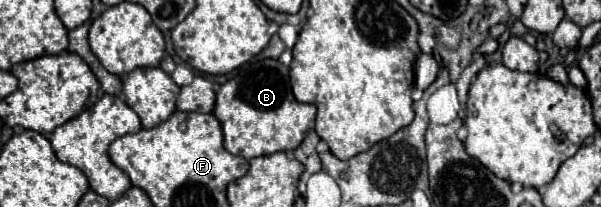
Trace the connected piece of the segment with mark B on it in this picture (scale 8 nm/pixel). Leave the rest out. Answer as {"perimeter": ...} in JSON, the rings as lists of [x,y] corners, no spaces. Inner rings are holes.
{"perimeter":[[[253,60],[237,70],[217,92],[217,106],[213,110],[221,122],[225,148],[245,160],[267,156],[275,152],[295,150],[315,120],[315,106],[295,100],[289,84],[289,68],[279,60]]]}

